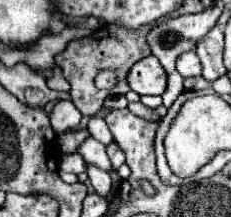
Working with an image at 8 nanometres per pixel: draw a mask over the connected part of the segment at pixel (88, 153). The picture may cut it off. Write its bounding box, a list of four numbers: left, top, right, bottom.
[78,139,114,173]

